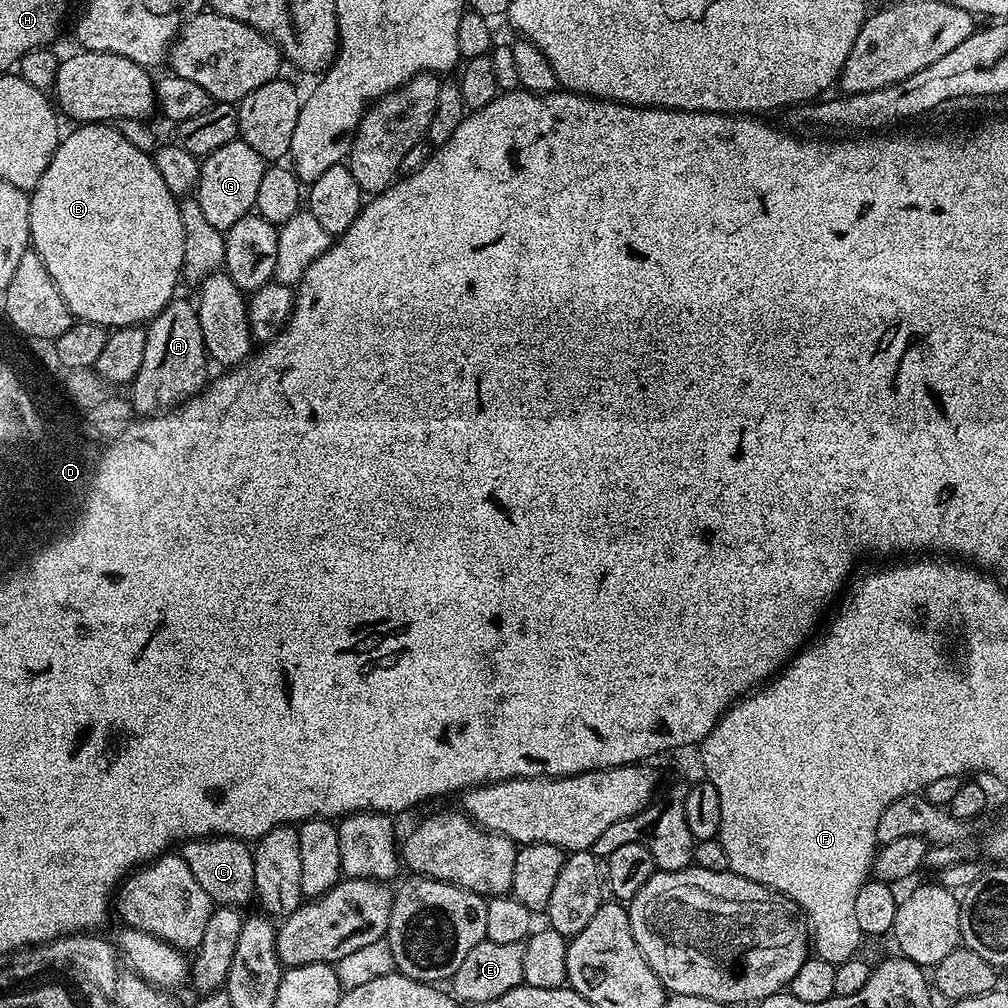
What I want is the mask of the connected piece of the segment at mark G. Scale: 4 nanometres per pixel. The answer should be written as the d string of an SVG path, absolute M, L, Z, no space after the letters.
M239 138L226 142L226 146L218 146L210 155L203 157L200 165L200 181L194 189L194 199L202 206L204 217L220 232L227 232L238 218L249 215L256 207L258 186L262 182L262 174L266 167L265 160L260 157L245 140Z

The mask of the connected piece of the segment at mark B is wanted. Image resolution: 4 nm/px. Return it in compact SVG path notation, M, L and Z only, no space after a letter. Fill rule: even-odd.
M108 122L80 124L72 133L65 135L60 145L54 150L54 158L50 158L50 166L46 166L46 174L38 182L38 186L30 193L30 244L36 253L46 262L46 270L50 270L50 278L54 278L54 286L58 286L58 294L66 302L77 321L86 324L101 324L109 330L130 326L131 324L147 325L177 295L176 287L181 287L184 271L184 255L182 254L182 214L180 200L162 182L162 174L158 174L158 166L154 166L149 153L138 150L138 146L126 142L122 138L119 127Z

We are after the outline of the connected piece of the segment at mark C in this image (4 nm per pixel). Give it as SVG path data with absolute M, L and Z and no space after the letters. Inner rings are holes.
M210 835L187 841L178 855L190 866L190 874L198 878L198 886L210 894L213 905L243 909L244 904L253 903L256 894L252 853L253 849L239 836Z

